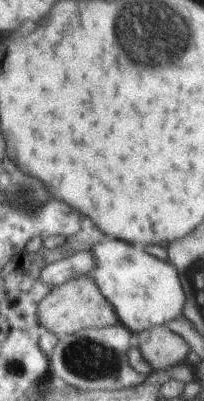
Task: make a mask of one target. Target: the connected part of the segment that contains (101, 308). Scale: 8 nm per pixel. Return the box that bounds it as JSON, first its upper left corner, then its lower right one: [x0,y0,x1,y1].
[39,275,120,338]

